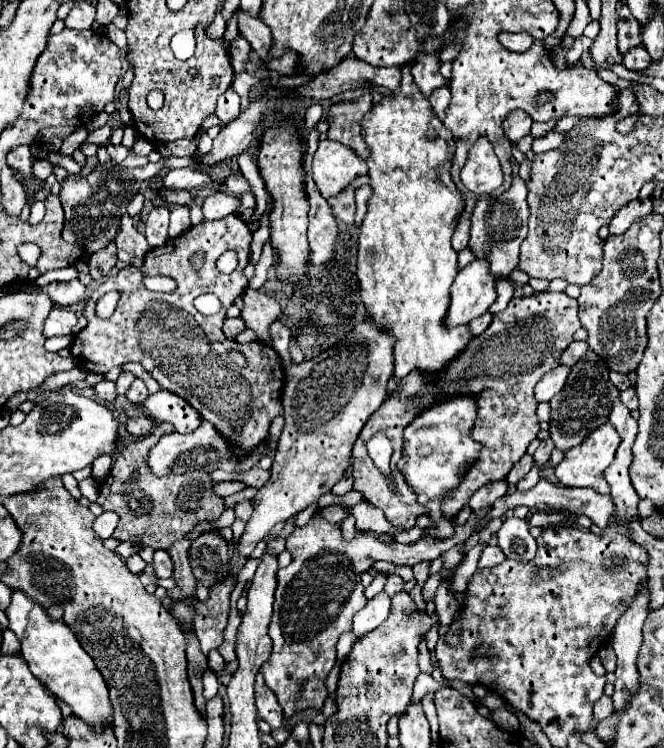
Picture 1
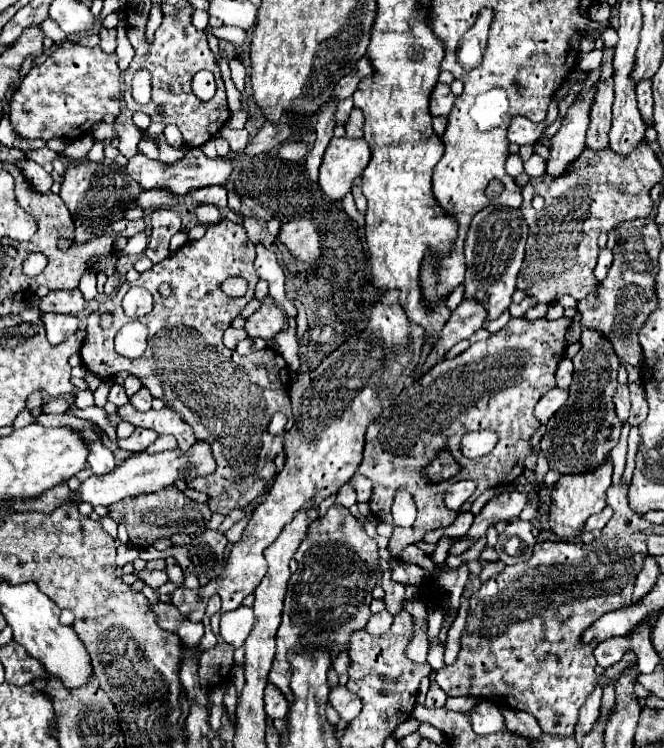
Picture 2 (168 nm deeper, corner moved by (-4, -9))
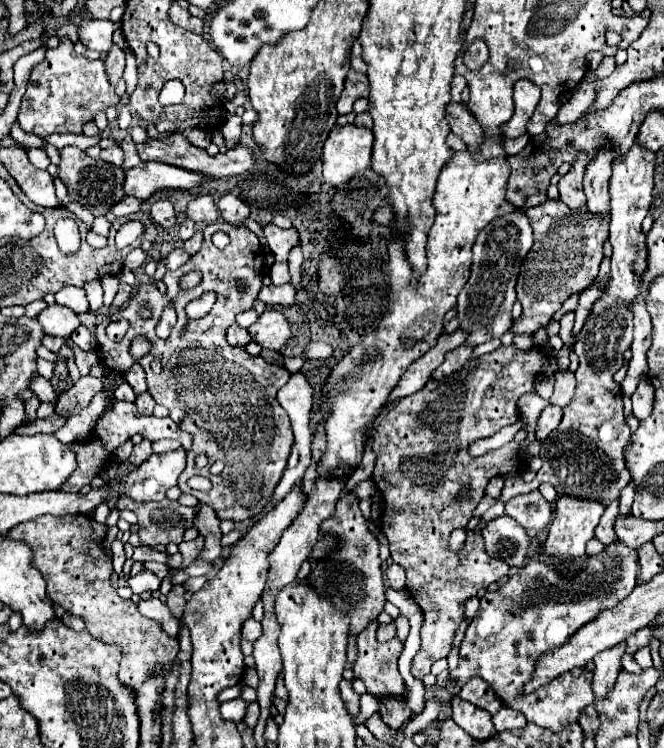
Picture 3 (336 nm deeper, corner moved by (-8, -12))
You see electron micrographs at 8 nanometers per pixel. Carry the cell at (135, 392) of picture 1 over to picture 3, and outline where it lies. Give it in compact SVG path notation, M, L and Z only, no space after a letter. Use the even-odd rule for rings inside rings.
M142 392L142 394L136 398L136 406L138 406L138 412L140 412L140 414L152 414L156 402L154 402L154 398L152 398L148 392Z

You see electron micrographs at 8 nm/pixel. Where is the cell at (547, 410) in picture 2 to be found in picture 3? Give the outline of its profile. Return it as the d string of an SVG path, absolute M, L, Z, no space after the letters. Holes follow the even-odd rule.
M546 406L540 414L540 420L538 420L538 426L536 426L536 440L538 442L544 442L550 432L554 432L558 428L562 420L562 408L556 408L556 406Z

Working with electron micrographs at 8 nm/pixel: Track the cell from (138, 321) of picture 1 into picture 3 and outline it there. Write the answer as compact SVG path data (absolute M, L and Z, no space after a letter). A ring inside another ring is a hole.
M216 222L202 228L202 248L196 256L192 256L186 264L182 264L174 272L164 274L166 294L160 294L154 284L142 284L138 292L130 298L126 308L120 310L120 316L130 322L130 330L120 342L112 342L106 336L108 320L98 324L96 340L98 340L98 358L100 362L116 372L126 374L132 366L130 344L134 338L144 336L152 342L150 352L140 358L140 366L146 370L148 392L156 400L170 410L170 418L184 430L192 434L192 448L188 450L188 464L178 478L178 488L184 494L196 496L200 502L208 502L220 520L242 522L248 518L258 516L272 498L274 488L278 486L284 470L286 460L290 456L290 448L294 444L294 434L290 426L290 418L286 410L278 404L276 394L278 390L290 380L290 374L284 366L274 366L264 362L261 356L250 356L244 348L234 348L226 342L226 330L236 322L236 314L250 310L258 292L262 288L262 270L264 270L264 256L258 238L248 228L232 228L226 222ZM214 232L226 232L230 236L230 244L226 248L216 248L212 244ZM198 270L202 272L204 280L194 290L180 290L178 280L182 274ZM238 280L244 280L244 286L238 286ZM214 290L216 304L214 308L200 320L188 320L184 314L184 306L198 298L202 292ZM174 300L178 306L178 322L172 328L166 340L158 338L154 326L160 318L164 306ZM148 306L152 310L150 318L140 318L138 308ZM182 328L188 328L182 332ZM154 358L162 360L164 372L154 374L150 370L150 362ZM196 454L208 456L208 466L198 470L194 466ZM222 460L224 470L214 476L210 474L210 466ZM194 474L206 476L212 480L212 488L208 492L198 492L188 488L188 478Z

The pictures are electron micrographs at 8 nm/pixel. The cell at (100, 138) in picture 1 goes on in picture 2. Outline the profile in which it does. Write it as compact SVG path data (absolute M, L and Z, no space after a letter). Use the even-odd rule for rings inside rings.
M89 135L79 137L78 139L74 139L74 141L71 141L66 149L59 154L61 156L72 157L82 160L87 156L93 144L94 142Z

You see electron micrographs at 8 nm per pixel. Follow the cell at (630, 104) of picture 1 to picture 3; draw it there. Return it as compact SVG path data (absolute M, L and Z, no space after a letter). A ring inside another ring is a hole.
M548 200L548 204L528 208L524 214L534 228L534 246L526 254L516 282L516 294L524 312L512 322L510 330L512 334L532 336L552 320L554 312L558 312L572 294L580 294L598 276L602 244L608 240L608 218L586 210L578 216L562 200Z

